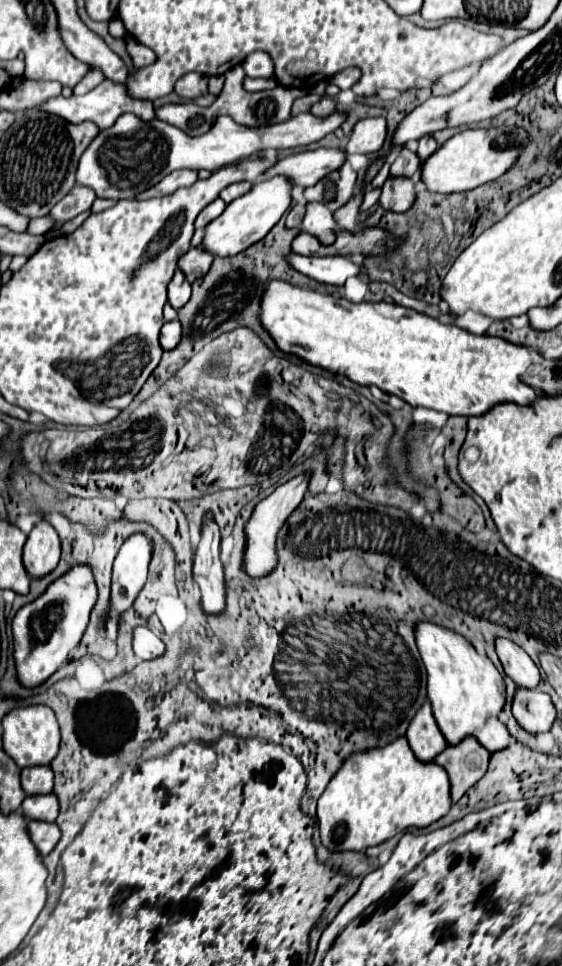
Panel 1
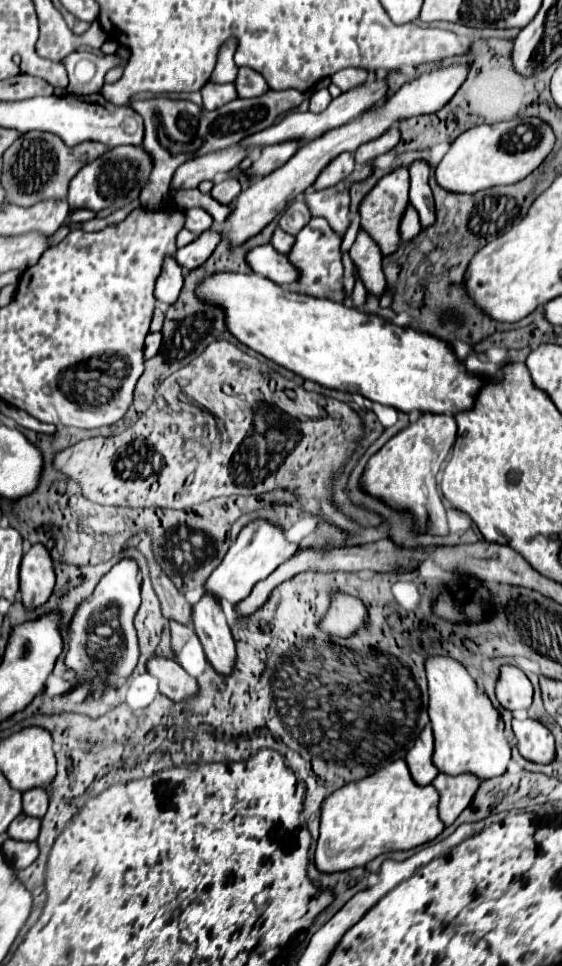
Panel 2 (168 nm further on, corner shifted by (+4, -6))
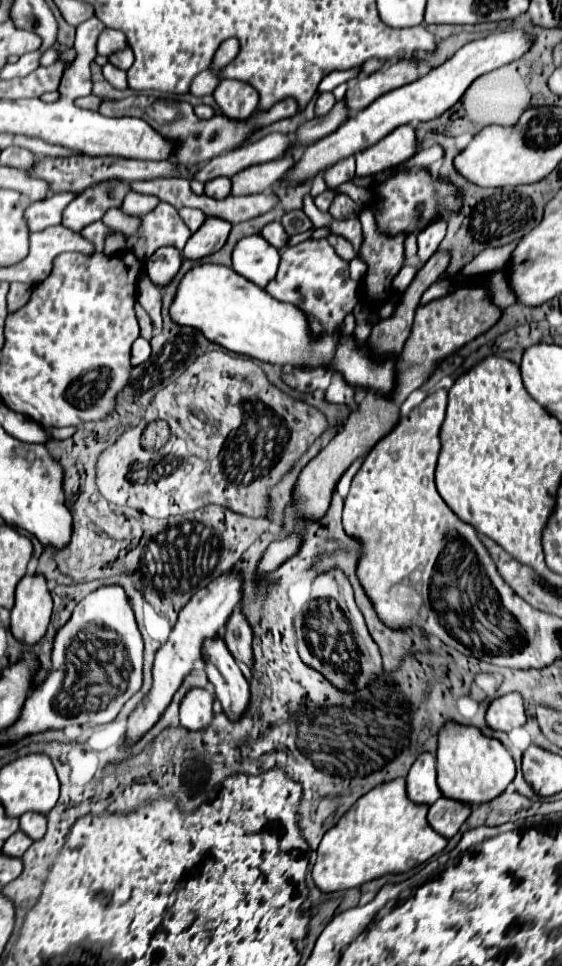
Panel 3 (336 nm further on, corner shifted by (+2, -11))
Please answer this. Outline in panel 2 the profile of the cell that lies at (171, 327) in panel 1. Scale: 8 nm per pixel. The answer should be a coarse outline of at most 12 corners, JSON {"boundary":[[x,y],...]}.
{"boundary":[[148,333],[144,339],[144,357],[154,357],[162,343],[160,333]]}

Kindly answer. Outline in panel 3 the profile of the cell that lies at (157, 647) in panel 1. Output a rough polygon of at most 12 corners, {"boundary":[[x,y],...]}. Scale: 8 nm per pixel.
{"boundary":[[190,688],[180,702],[180,724],[202,730],[212,720],[212,696]]}

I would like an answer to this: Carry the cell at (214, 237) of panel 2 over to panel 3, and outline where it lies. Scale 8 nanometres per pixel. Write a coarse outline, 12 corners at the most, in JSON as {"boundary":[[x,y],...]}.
{"boundary":[[206,218],[184,248],[186,260],[200,260],[226,244],[230,224]]}

